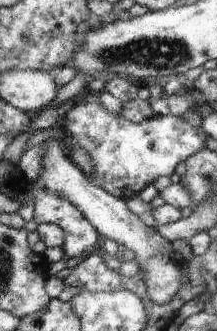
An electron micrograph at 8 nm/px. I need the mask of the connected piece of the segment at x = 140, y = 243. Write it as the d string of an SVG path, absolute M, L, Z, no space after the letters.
M49 139L46 142L47 153L41 158L44 172L38 178L37 191L58 194L71 201L99 235L121 243L134 251L137 267L139 267L138 272L145 275L144 287L151 302L157 305L169 303L177 295L179 287L187 281L182 272L185 270L183 266L171 259L172 243L167 242L155 231L155 228L145 225L137 215L131 213L125 200L107 193L103 187L92 183L91 178L85 176L83 171L65 156L55 139Z

